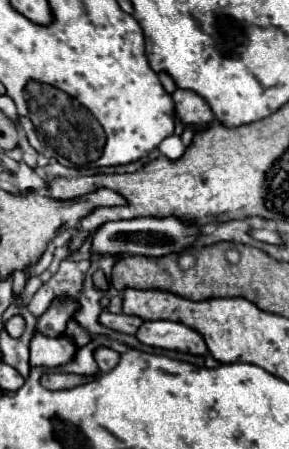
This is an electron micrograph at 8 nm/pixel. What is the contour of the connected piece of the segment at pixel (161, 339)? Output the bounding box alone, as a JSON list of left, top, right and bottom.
[137,321,209,355]

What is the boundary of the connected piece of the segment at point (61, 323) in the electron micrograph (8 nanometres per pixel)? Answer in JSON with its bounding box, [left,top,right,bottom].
[37,295,81,337]

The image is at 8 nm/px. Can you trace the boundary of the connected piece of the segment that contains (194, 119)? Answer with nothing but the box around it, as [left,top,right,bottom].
[171,89,215,125]

